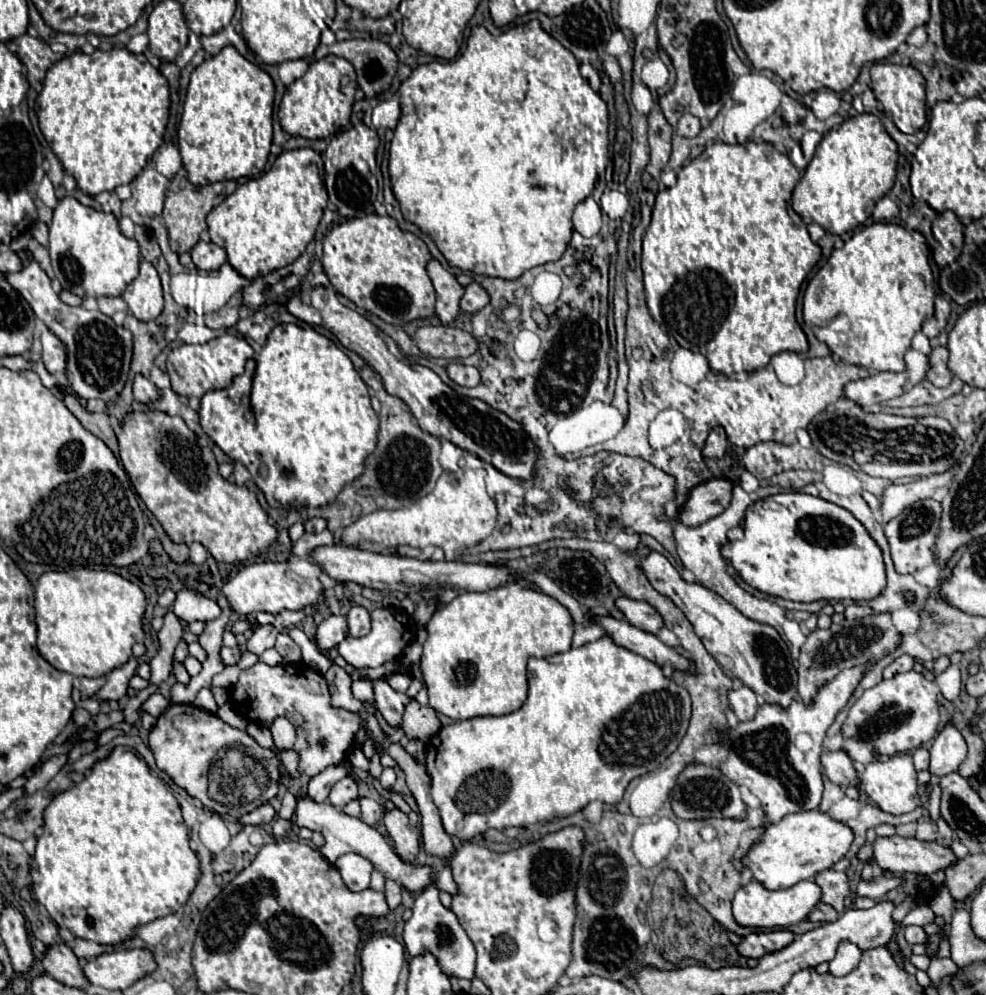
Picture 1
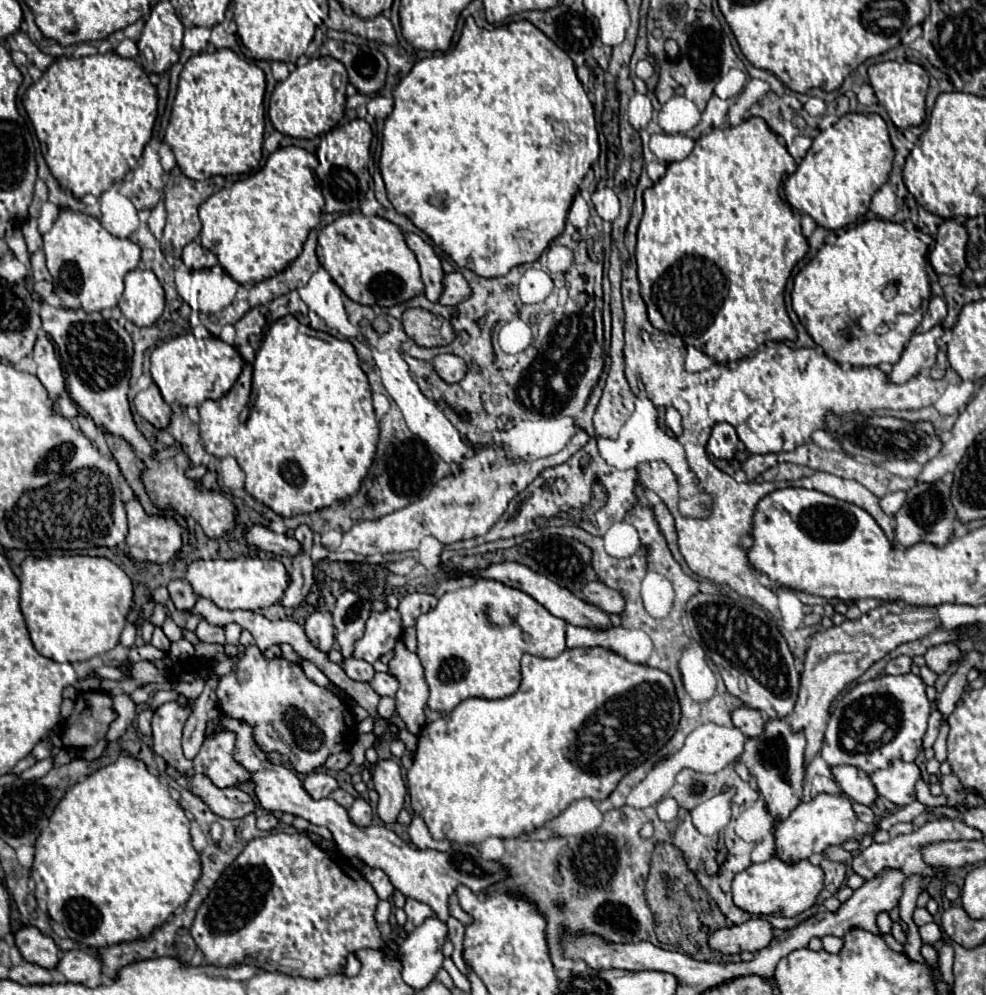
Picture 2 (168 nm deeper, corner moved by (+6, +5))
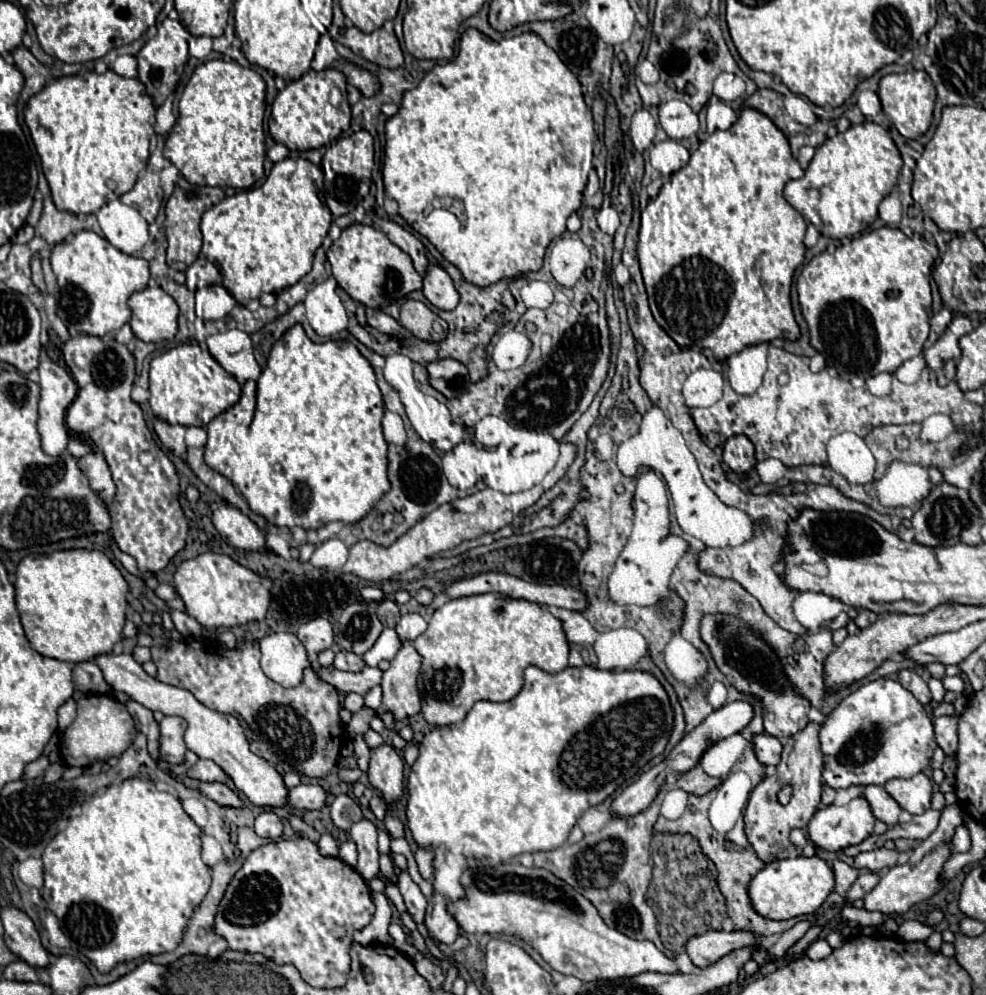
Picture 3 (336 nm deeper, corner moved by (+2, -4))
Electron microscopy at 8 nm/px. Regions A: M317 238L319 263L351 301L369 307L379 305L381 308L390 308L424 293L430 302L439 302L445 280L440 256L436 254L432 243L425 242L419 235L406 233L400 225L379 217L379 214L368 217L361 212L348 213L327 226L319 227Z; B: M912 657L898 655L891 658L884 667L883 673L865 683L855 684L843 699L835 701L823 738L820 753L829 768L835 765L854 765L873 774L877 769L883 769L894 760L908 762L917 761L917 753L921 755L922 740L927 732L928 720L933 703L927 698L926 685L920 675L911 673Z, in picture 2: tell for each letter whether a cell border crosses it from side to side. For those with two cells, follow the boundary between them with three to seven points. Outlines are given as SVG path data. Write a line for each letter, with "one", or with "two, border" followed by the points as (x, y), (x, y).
A: two, border (406, 233), (406, 243), (413, 251), (418, 263), (424, 292)
B: two, border (910, 672), (903, 674), (883, 673)

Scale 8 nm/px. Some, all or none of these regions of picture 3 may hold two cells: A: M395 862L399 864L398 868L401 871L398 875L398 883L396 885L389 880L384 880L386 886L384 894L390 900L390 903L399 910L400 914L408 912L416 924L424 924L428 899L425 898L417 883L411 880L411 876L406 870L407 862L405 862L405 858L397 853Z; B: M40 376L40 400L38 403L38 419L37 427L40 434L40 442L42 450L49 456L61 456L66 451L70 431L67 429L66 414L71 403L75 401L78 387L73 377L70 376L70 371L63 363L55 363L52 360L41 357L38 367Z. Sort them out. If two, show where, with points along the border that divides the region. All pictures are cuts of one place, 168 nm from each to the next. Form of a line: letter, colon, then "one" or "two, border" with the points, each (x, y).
A: two, border (397, 885), (404, 906), (408, 911)
B: one

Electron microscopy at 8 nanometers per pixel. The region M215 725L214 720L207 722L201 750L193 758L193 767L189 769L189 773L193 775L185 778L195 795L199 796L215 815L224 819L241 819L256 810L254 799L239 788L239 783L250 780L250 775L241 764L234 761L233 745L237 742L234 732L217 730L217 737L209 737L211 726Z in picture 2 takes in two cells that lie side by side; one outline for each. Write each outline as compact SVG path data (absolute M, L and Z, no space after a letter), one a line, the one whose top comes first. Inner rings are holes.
M214 720L207 722L204 741L199 754L193 758L189 773L204 774L219 789L239 787L239 783L250 780L247 770L234 761L233 745L237 742L234 732L217 730L217 737L209 737Z
M193 774L185 778L195 795L220 818L241 819L256 810L254 799L237 786L219 789L204 774Z

